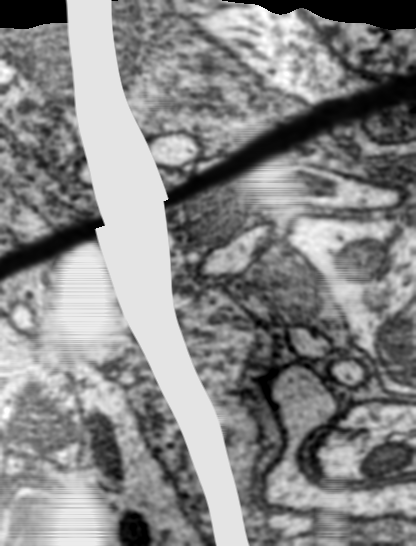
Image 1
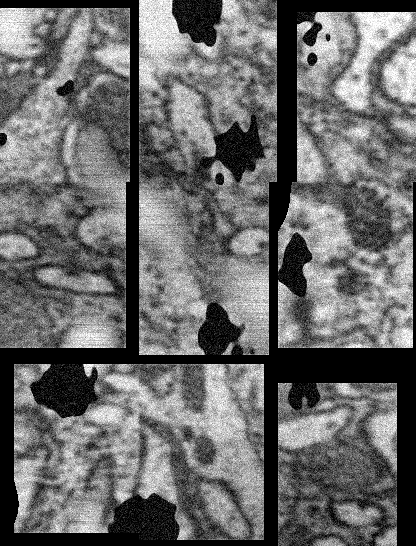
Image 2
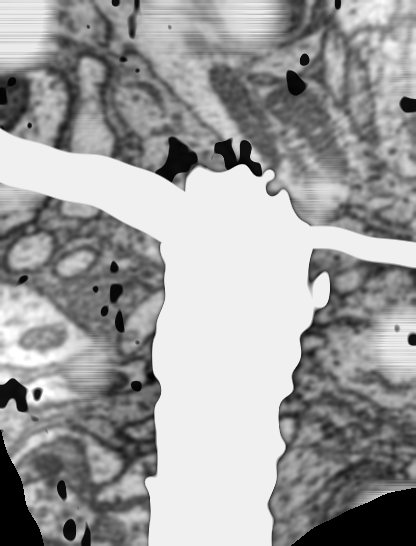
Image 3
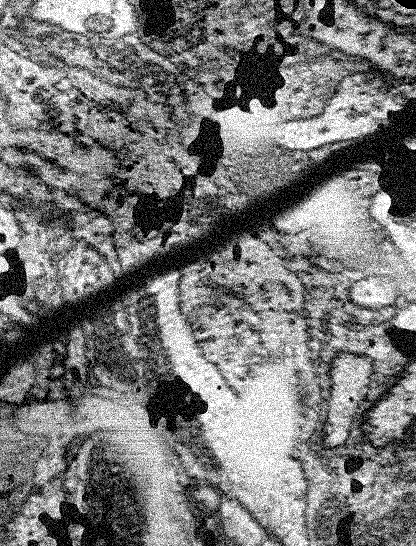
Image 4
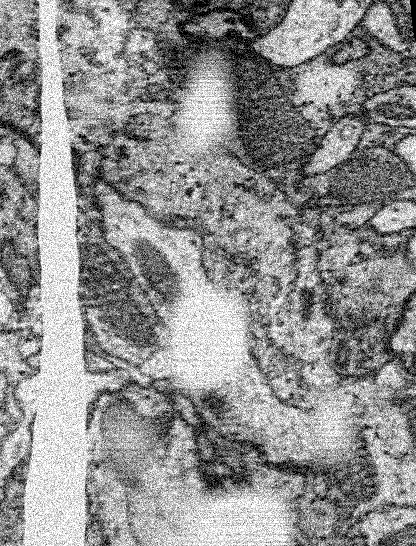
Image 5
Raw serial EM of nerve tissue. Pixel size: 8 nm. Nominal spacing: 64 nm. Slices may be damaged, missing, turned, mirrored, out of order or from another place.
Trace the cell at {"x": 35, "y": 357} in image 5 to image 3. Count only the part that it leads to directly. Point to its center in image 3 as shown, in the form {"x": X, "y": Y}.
{"x": 357, "y": 40}

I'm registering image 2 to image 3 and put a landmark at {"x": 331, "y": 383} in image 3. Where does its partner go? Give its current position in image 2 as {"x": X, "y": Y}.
{"x": 204, "y": 264}

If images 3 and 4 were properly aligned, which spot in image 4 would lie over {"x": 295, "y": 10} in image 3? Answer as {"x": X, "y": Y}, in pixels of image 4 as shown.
{"x": 100, "y": 465}

